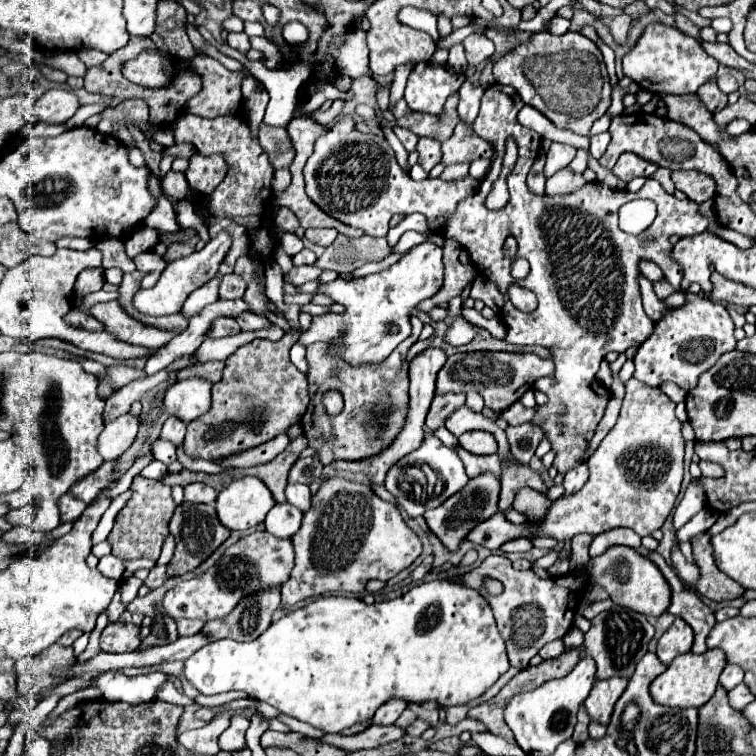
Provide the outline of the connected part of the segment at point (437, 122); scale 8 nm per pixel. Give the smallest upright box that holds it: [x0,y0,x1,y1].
[394,95,458,141]

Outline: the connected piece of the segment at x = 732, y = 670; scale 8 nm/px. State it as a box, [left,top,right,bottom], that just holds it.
[720,663,744,691]

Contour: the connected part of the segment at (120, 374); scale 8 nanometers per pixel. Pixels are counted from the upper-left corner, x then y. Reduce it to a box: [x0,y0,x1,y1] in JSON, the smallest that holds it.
[100,367,146,399]

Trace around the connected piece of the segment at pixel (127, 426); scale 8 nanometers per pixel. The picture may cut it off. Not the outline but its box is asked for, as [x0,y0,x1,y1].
[98,413,140,461]

